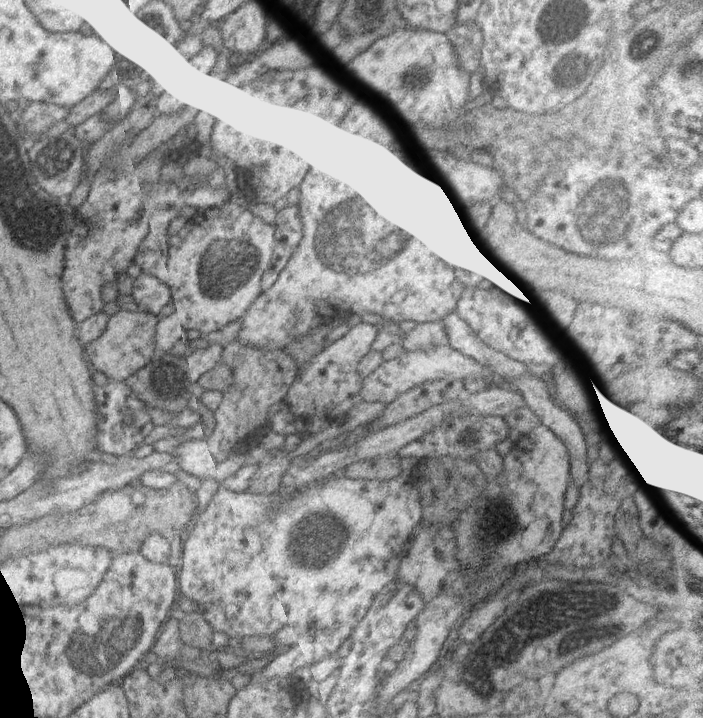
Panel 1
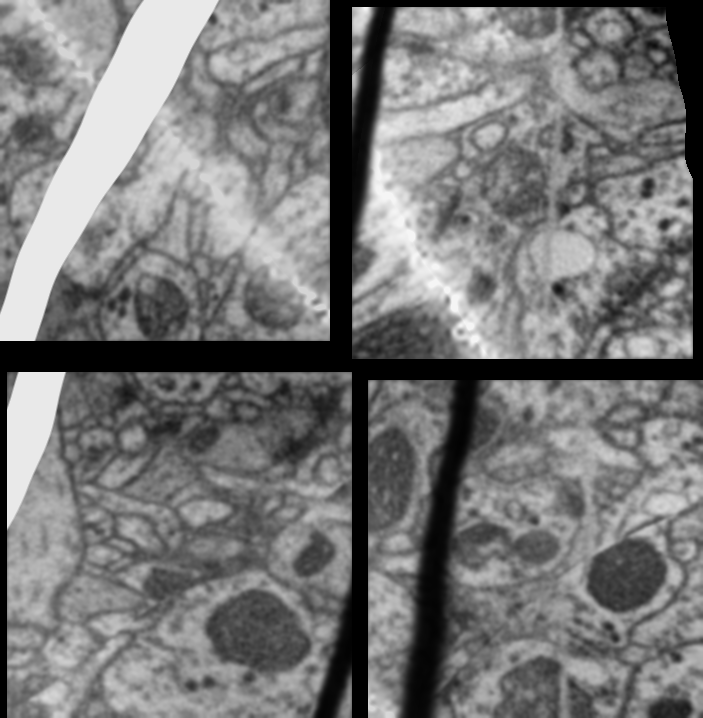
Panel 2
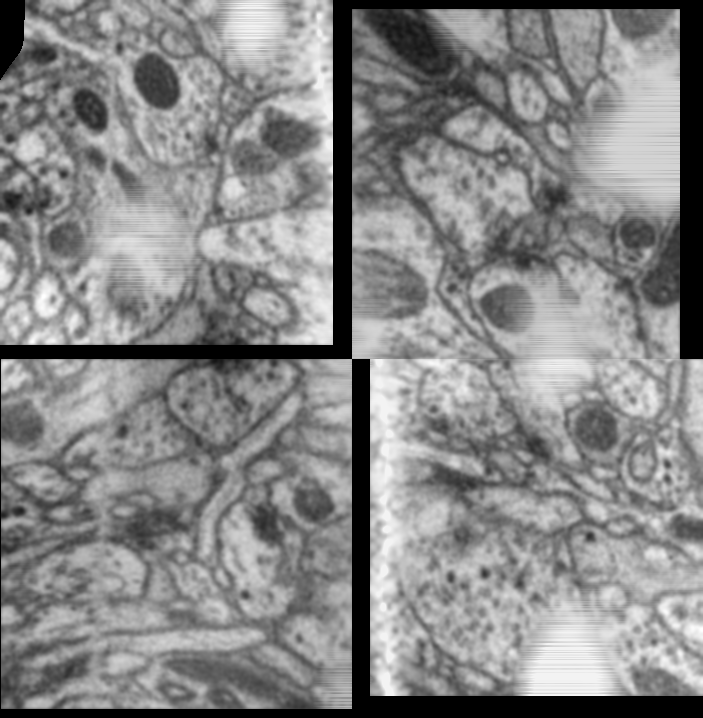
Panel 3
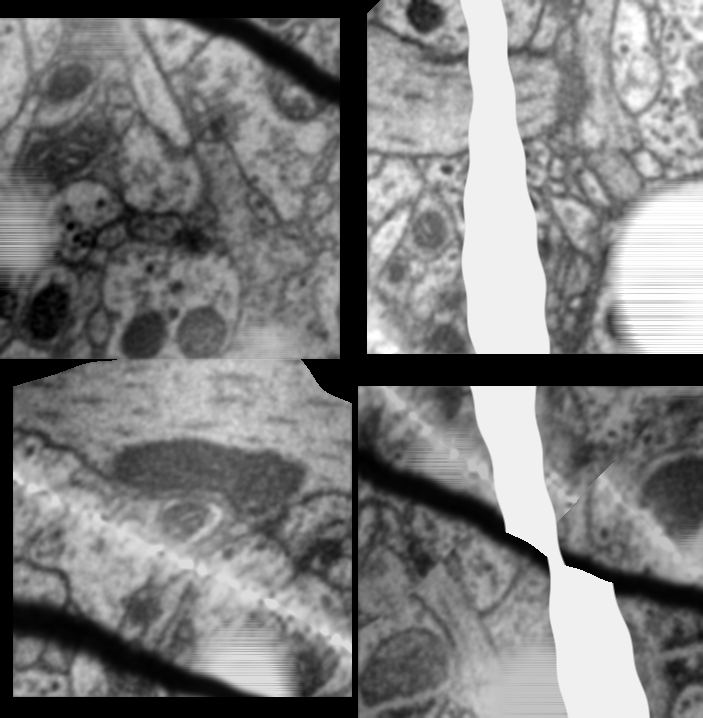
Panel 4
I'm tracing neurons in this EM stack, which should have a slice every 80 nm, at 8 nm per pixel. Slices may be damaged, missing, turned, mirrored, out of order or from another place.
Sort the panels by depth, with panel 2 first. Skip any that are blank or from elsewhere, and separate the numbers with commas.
2, 4, 1, 3

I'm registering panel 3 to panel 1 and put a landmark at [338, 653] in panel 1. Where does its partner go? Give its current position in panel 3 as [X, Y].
[446, 658]

